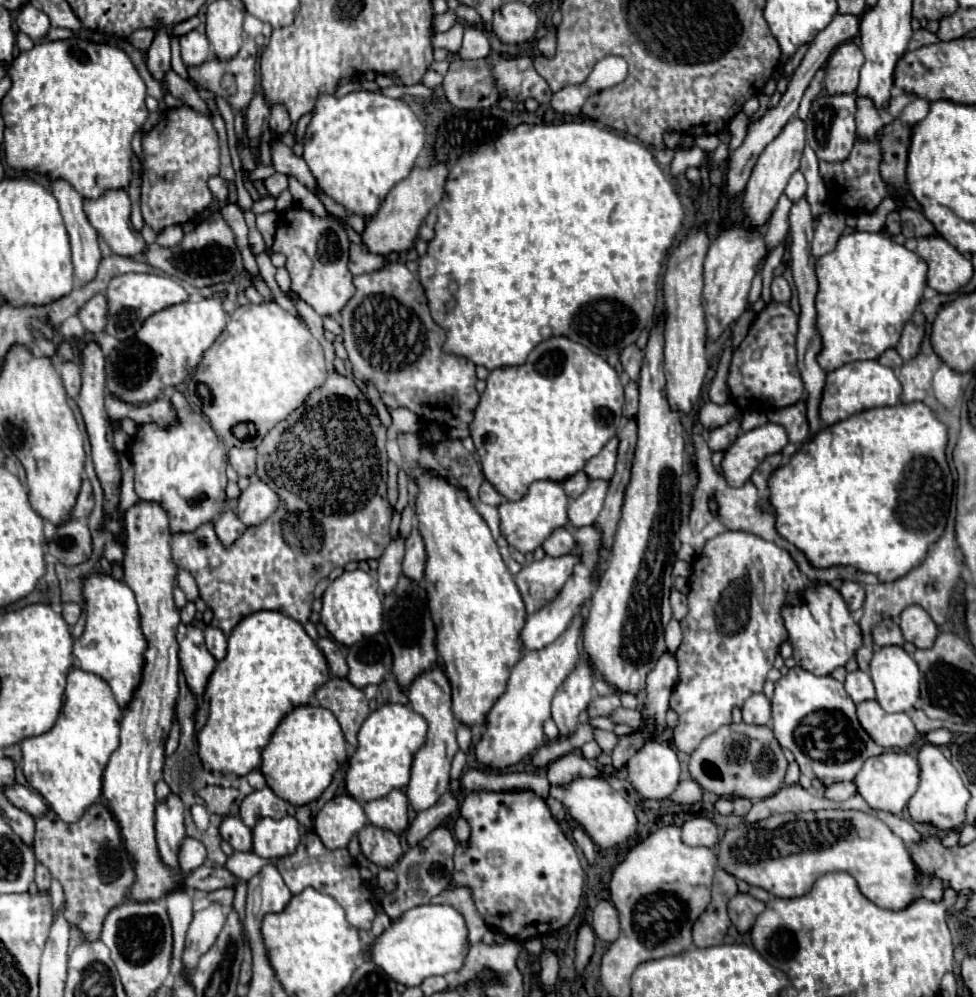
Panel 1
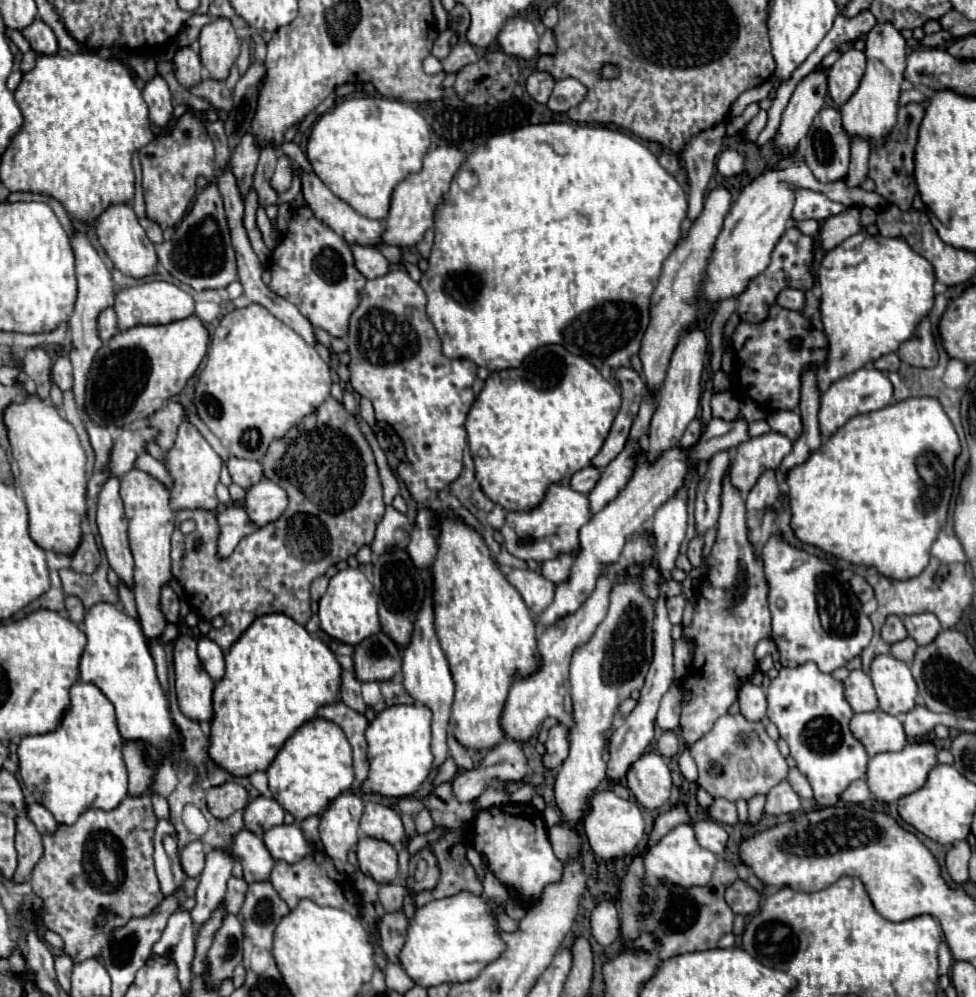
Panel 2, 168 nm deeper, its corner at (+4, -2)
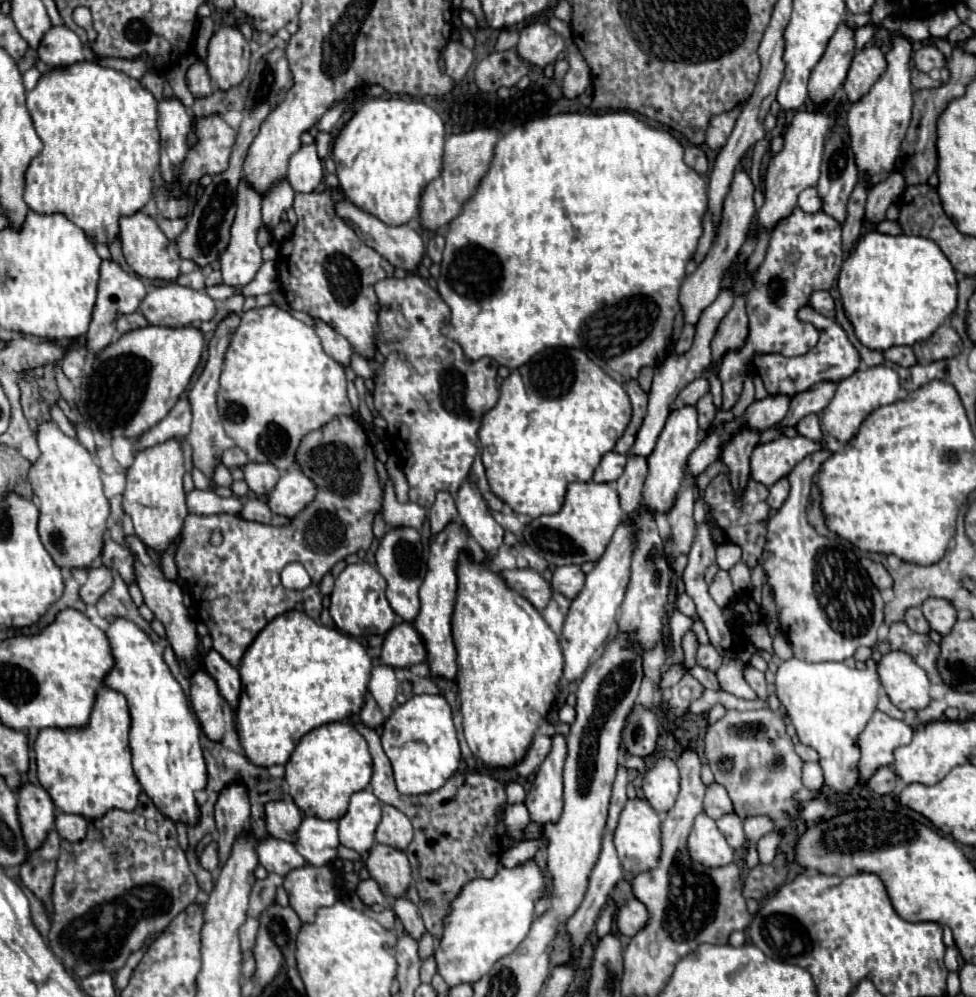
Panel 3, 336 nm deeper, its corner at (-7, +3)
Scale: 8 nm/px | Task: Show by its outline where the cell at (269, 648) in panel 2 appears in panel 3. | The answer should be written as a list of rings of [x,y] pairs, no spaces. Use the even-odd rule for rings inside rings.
[[[289,610],[271,620],[247,648],[239,668],[243,692],[237,708],[235,730],[247,758],[265,768],[273,764],[285,764],[307,732],[359,714],[365,702],[371,670],[373,660],[367,654],[367,648],[359,640],[341,634],[337,628],[317,624],[299,610]]]

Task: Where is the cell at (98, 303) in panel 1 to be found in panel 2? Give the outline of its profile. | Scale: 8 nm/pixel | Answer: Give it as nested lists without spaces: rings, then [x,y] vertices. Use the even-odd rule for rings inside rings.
[[[112,307],[104,309],[100,315],[98,315],[98,333],[100,333],[100,339],[106,343],[114,333],[116,333],[116,313]]]

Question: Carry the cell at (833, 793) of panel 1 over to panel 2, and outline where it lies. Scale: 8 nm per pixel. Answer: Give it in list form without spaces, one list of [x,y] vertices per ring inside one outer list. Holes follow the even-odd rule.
[[[858,779],[856,783],[850,783],[842,793],[840,793],[840,799],[846,801],[846,803],[862,803],[864,799],[870,797],[870,789],[866,785],[864,779]]]

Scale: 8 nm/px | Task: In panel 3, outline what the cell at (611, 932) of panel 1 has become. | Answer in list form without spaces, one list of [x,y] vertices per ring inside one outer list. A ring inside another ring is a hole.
[[[637,898],[627,900],[617,912],[619,934],[635,936],[647,924],[647,918],[649,918],[649,914],[647,914],[647,908],[643,906],[643,902],[639,902]]]

